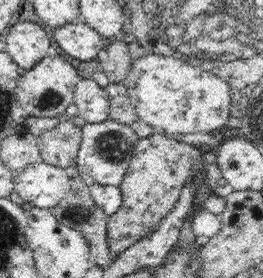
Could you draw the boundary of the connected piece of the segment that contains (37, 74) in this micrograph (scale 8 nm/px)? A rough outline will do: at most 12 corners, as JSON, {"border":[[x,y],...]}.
{"border":[[62,56],[19,77],[16,95],[34,117],[60,117],[80,81]]}

